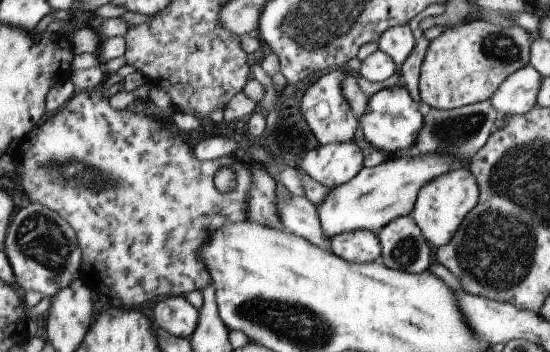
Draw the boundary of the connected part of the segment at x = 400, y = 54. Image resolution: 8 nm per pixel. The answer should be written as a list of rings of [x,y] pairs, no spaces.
[[[394,26],[382,33],[379,49],[391,56],[396,66],[400,66],[414,50],[416,41],[417,36],[412,34],[410,26]]]

